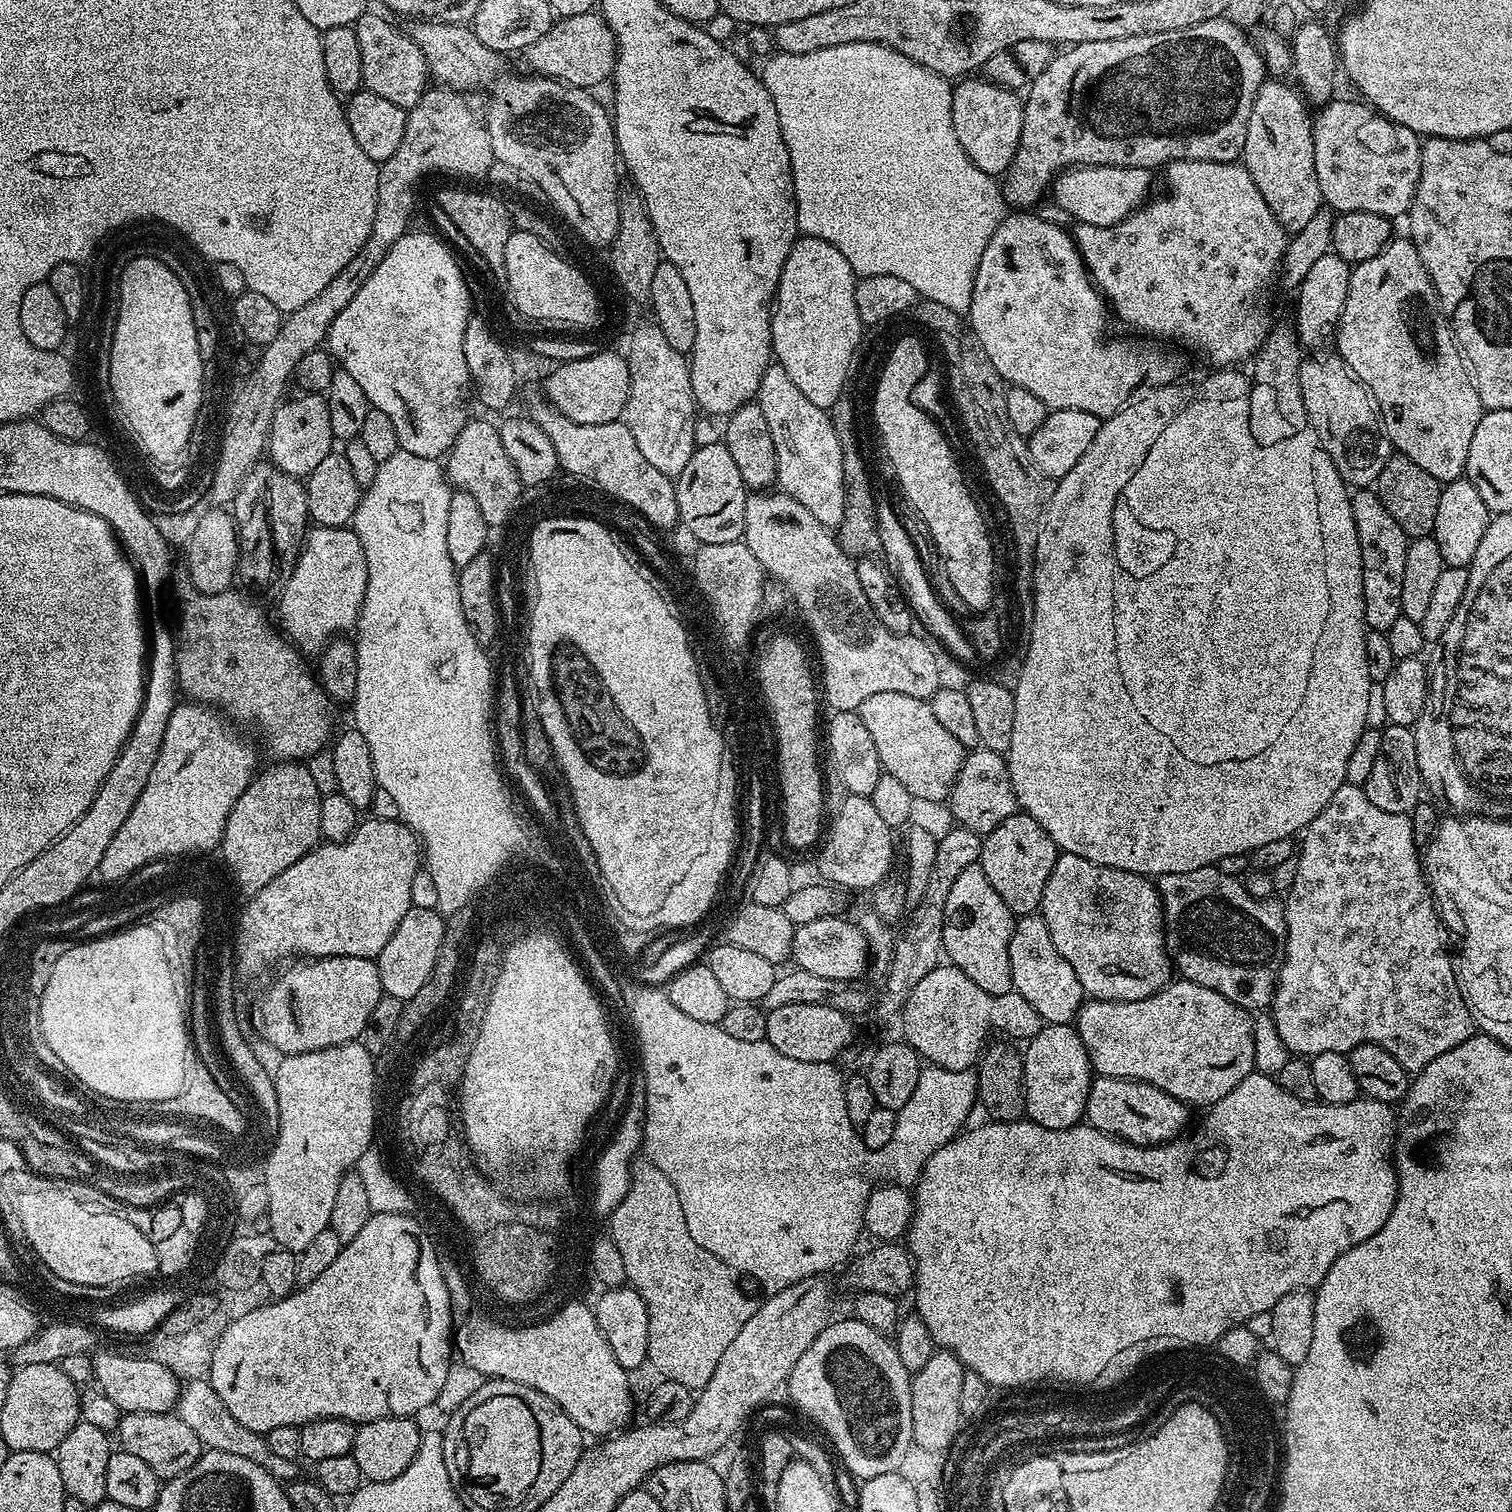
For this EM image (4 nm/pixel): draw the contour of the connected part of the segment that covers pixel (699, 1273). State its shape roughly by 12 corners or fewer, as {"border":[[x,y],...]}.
{"border":[[632,1168],[610,1237],[650,1318],[650,1368],[693,1390],[758,1307]]}

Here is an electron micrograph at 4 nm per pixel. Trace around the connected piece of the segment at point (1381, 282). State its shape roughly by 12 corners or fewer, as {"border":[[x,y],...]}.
{"border":[[1411,239],[1352,268],[1334,337],[1393,449],[1465,475],[1480,405]]}

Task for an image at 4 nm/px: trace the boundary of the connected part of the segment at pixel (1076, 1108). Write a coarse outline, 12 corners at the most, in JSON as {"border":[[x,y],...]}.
{"border":[[1072,1024],[1027,1041],[1024,1111],[1050,1130],[1086,1116],[1094,1079]]}

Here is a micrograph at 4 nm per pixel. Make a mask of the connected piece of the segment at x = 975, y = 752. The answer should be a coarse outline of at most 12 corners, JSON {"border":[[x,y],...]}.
{"border":[[964,757],[946,807],[986,834],[1018,811],[1007,759]]}

